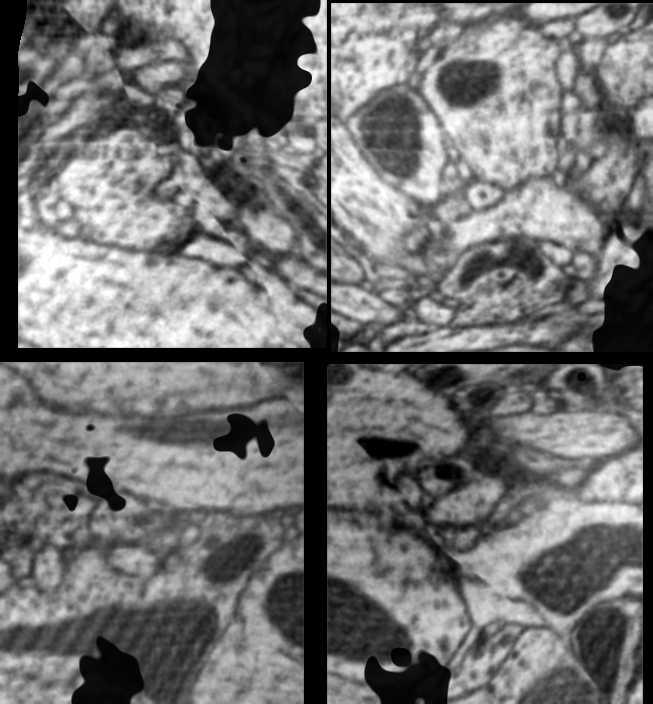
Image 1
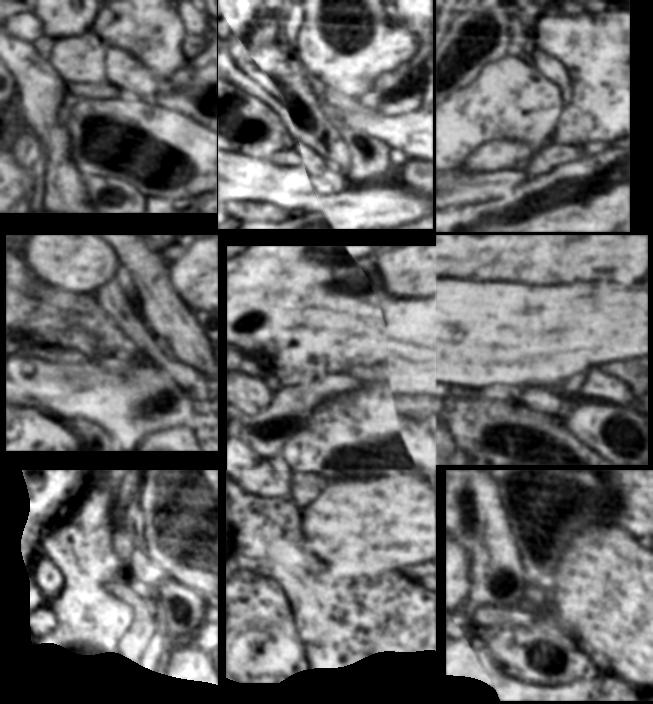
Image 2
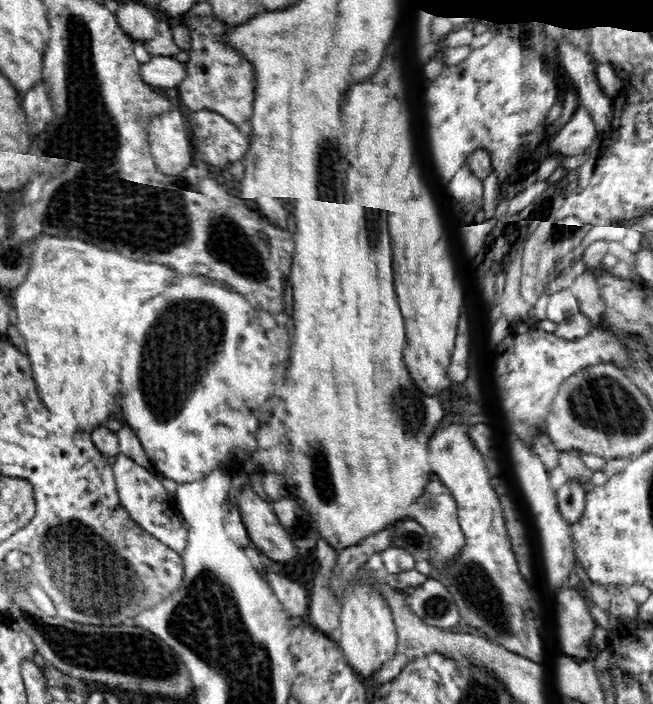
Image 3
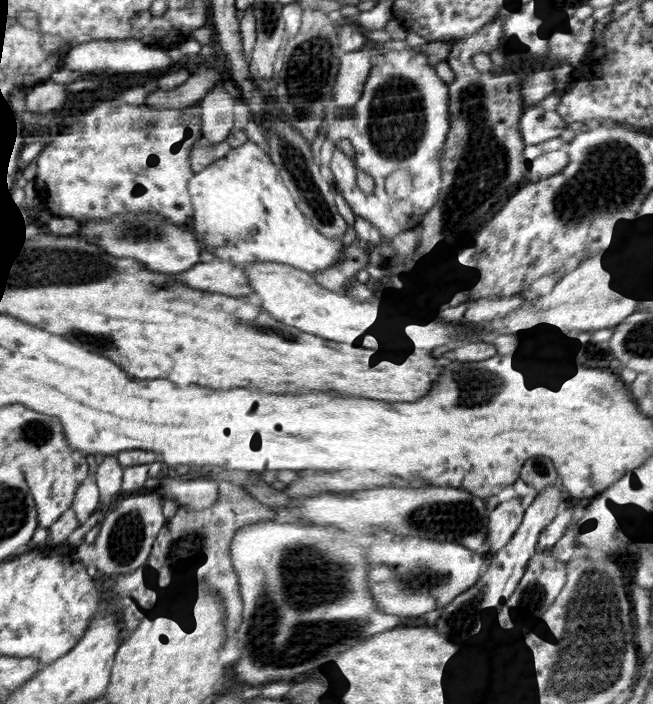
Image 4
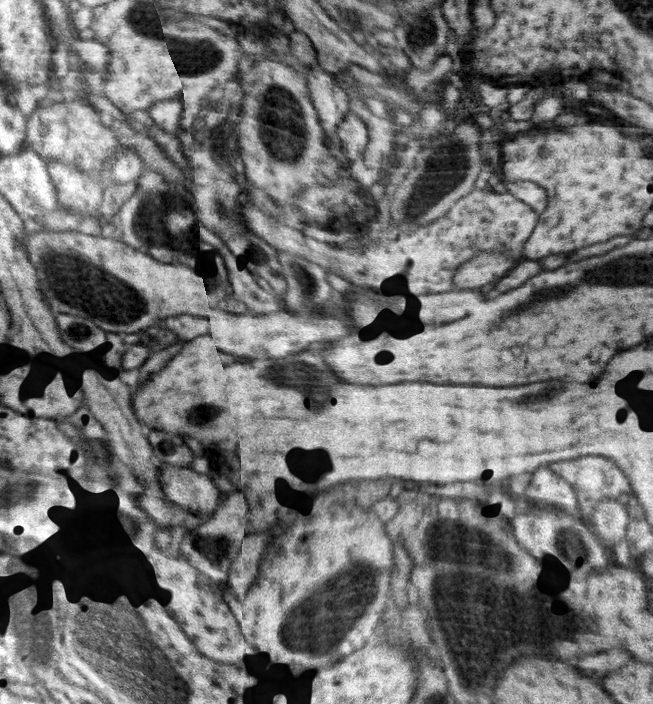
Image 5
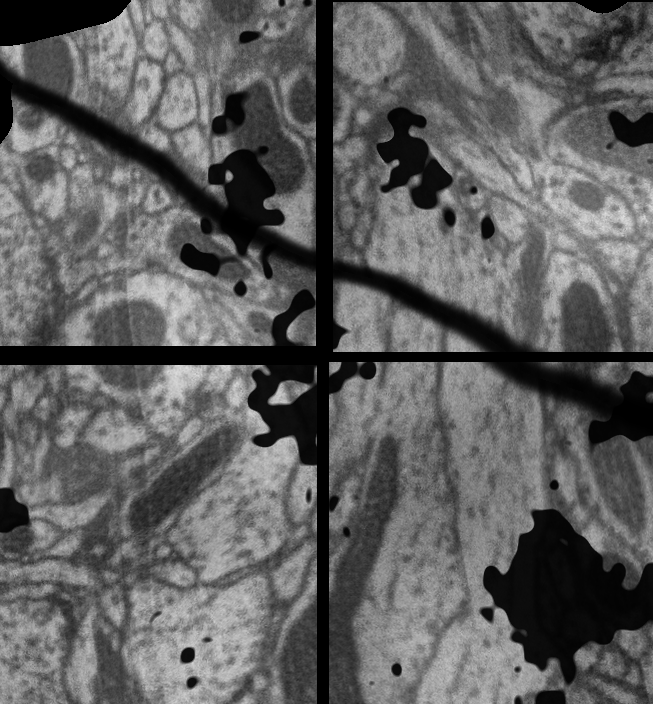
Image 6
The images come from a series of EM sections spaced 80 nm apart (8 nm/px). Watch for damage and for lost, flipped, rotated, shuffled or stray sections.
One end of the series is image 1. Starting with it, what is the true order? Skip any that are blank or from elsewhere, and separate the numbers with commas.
1, 3, 5, 2, 6, 4

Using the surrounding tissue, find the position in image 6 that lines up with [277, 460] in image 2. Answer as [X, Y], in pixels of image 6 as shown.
[566, 238]

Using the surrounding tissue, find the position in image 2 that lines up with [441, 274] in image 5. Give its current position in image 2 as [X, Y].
[466, 145]

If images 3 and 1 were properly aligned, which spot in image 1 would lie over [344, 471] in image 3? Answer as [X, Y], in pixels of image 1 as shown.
[391, 430]

